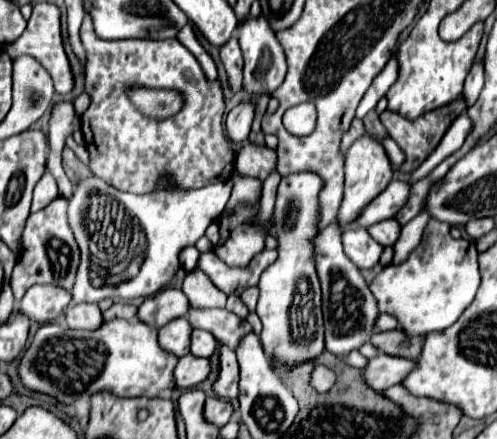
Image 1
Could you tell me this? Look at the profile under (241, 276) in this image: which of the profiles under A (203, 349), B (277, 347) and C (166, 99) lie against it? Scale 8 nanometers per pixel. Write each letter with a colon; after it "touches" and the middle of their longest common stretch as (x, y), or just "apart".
A: apart
B: touches (268, 266)
C: apart

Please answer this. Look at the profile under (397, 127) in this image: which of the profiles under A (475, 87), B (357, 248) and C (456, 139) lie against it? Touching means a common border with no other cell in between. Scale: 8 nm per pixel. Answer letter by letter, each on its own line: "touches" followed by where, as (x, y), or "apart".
A: touches (465, 100)
B: apart
C: touches (438, 144)

